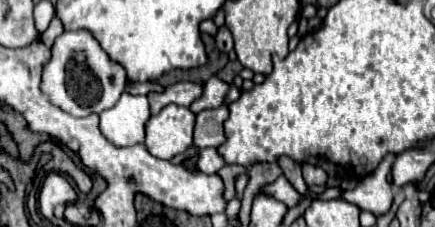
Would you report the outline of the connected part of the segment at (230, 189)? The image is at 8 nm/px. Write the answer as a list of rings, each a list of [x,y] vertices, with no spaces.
[[[225,165],[220,171],[218,171],[218,175],[223,180],[225,185],[224,198],[226,201],[230,201],[235,198],[235,177],[238,174],[242,174],[246,172],[246,168],[239,165]]]

